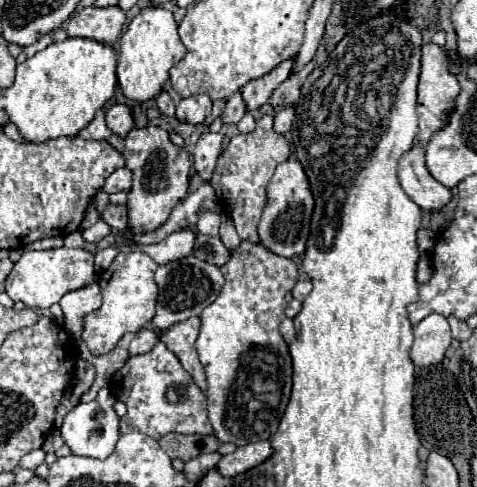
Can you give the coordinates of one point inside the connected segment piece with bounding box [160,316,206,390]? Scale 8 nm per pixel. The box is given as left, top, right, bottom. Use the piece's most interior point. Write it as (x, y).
(180, 338)

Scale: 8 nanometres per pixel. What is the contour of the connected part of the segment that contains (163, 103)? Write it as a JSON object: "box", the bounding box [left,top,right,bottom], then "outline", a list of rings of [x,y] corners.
{"box":[156,90,174,116],"outline":[[[162,90],[158,96],[156,96],[156,104],[158,104],[158,108],[160,108],[160,112],[164,112],[166,116],[174,116],[174,102],[172,102],[172,98],[168,96],[168,92],[166,90]]]}

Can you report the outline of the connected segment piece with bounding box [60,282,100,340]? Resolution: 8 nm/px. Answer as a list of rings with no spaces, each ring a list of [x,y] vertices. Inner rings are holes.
[[[94,282],[94,284],[82,286],[78,290],[72,290],[62,296],[60,306],[64,312],[64,328],[70,332],[72,338],[78,340],[84,314],[88,314],[88,312],[96,310],[96,306],[100,306],[100,286]]]

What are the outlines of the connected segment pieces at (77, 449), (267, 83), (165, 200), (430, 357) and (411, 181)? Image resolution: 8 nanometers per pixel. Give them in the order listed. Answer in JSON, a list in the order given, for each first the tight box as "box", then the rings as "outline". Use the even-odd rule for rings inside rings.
[{"box":[60,388,120,458],"outline":[[[100,388],[98,396],[92,402],[80,402],[76,408],[72,408],[60,426],[62,438],[76,456],[90,456],[90,458],[108,458],[114,452],[114,446],[120,438],[118,432],[118,414],[114,412],[114,396],[110,394],[108,388]]]},{"box":[242,56,294,110],"outline":[[[294,56],[280,62],[280,66],[276,66],[268,74],[248,82],[242,88],[242,98],[244,98],[246,106],[248,106],[248,110],[254,110],[254,108],[260,108],[262,104],[266,104],[272,90],[276,90],[276,86],[280,86],[280,82],[284,82],[284,78],[288,78],[292,68],[294,68]]]},{"box":[124,126,190,232],"outline":[[[160,126],[134,128],[134,130],[130,130],[128,134],[130,134],[130,154],[128,154],[128,150],[124,150],[124,154],[126,154],[126,166],[132,170],[132,188],[130,188],[130,196],[128,196],[128,218],[130,218],[130,228],[132,228],[132,232],[148,232],[148,230],[156,230],[156,226],[160,226],[160,224],[170,216],[172,208],[186,196],[186,192],[188,192],[188,176],[190,176],[190,160],[188,160],[186,150],[180,148],[180,146],[176,146],[176,144],[172,144],[168,130],[164,130],[164,128],[160,130]]]},{"box":[410,314,452,366],"outline":[[[430,314],[414,326],[414,344],[410,358],[416,366],[434,366],[444,358],[452,342],[448,320],[442,314]]]},{"box":[398,142,450,210],"outline":[[[416,142],[408,152],[402,154],[398,162],[398,180],[404,192],[422,208],[422,210],[440,210],[450,202],[450,190],[432,178],[424,162],[424,148]]]}]

